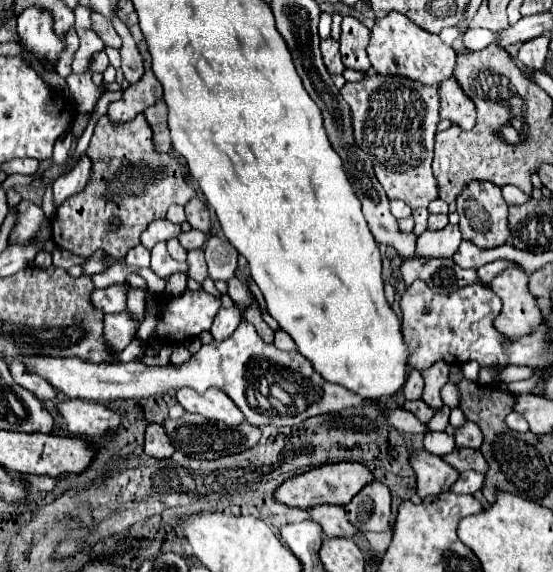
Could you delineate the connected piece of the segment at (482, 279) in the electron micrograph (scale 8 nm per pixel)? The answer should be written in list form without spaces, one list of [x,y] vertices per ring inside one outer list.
[[[494,261],[494,263],[488,263],[484,267],[480,267],[476,273],[478,273],[478,283],[482,285],[490,285],[490,281],[494,279],[494,275],[498,275],[502,269],[506,269],[506,265],[516,265],[512,261]]]

